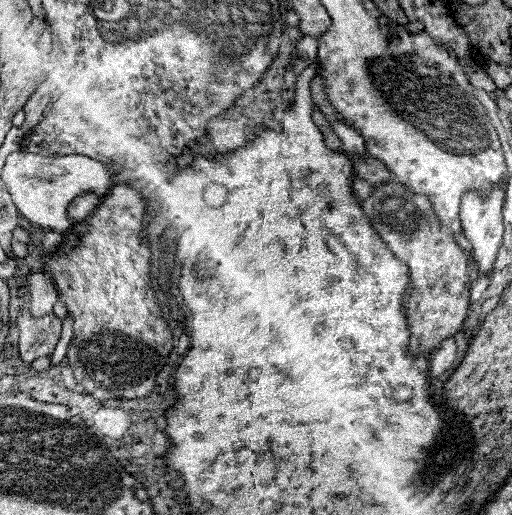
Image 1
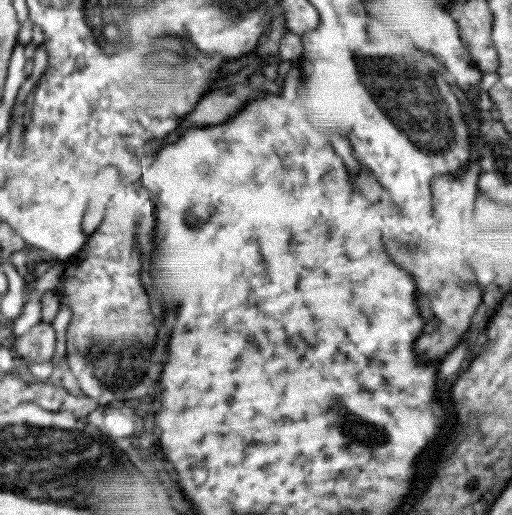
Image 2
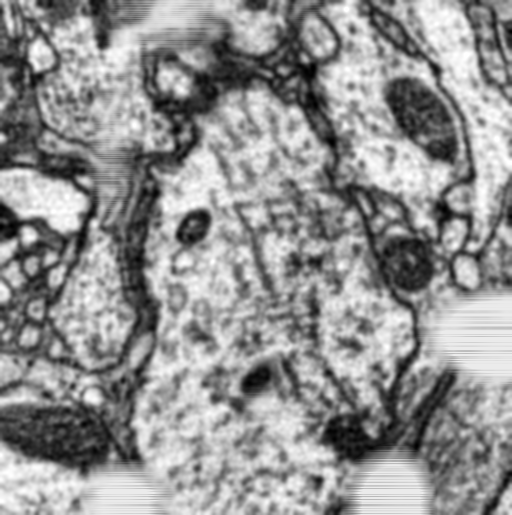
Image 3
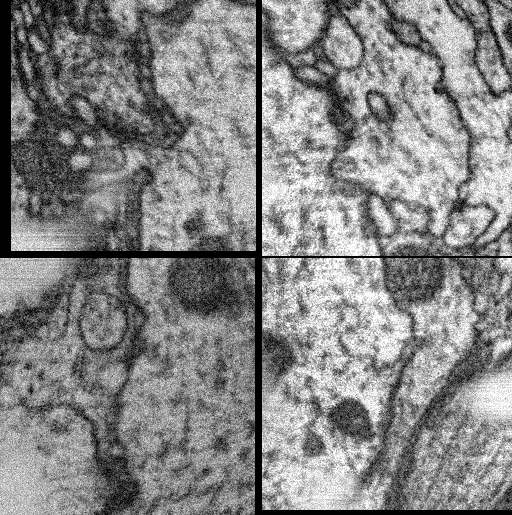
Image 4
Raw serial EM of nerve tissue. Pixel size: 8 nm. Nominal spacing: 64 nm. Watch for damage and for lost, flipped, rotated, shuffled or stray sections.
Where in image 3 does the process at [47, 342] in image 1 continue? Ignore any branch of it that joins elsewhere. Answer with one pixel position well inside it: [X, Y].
[36, 310]

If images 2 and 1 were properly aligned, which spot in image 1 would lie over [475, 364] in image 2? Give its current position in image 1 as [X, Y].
[458, 372]

